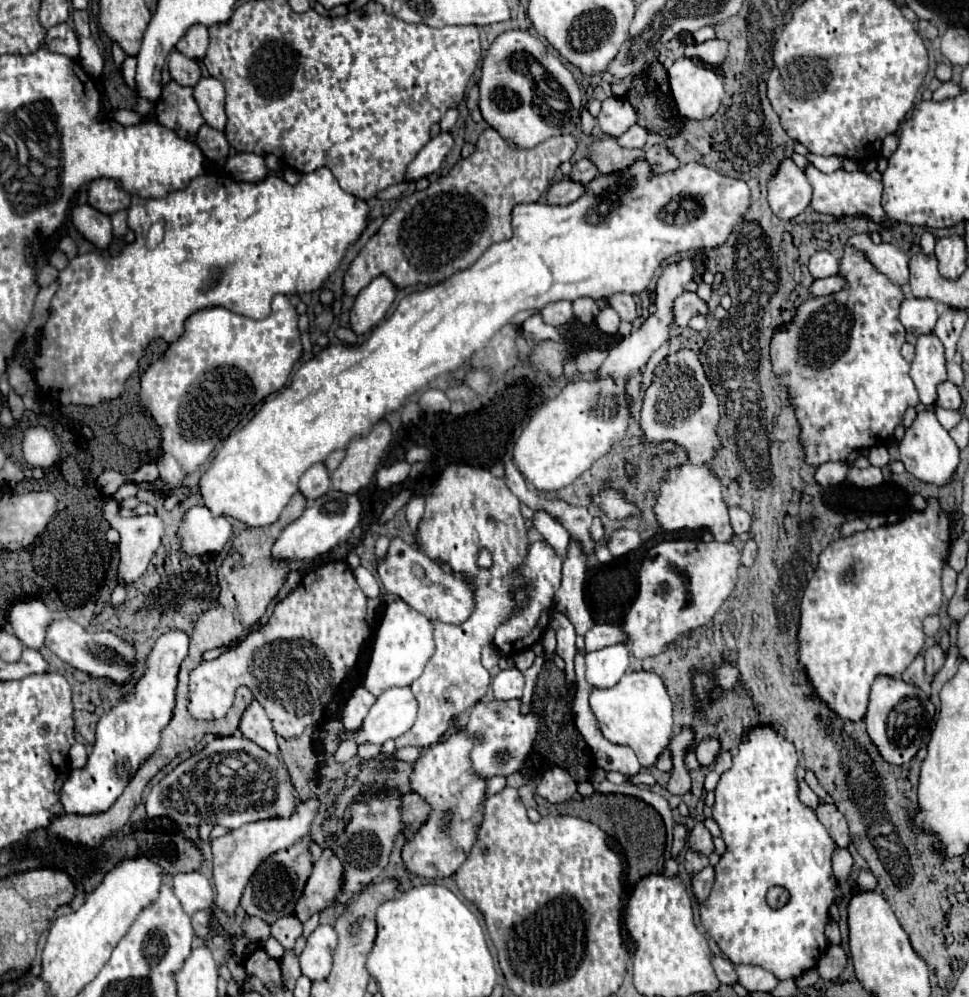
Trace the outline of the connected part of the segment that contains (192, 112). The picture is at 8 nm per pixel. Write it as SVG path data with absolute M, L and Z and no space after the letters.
M175 81L163 85L163 95L155 103L155 115L163 127L177 131L177 135L187 141L193 141L205 123L193 97L193 87L183 87Z

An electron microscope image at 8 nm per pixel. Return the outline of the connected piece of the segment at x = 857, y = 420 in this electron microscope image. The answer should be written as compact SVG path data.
M845 247L843 257L839 261L839 269L841 271L837 275L845 281L843 291L833 293L833 295L827 295L827 297L811 297L811 299L803 301L797 307L797 311L795 311L795 315L793 315L791 321L787 321L785 325L775 327L773 337L771 337L771 347L769 347L773 371L775 371L777 379L781 381L781 385L787 389L789 405L795 409L795 417L797 417L799 427L801 427L801 431L799 431L799 443L803 445L805 463L809 463L813 467L819 467L821 463L827 463L827 461L843 461L851 451L863 451L863 449L871 449L871 447L881 445L883 441L887 441L893 435L893 429L903 419L905 409L909 405L917 405L919 403L917 389L913 385L913 379L909 377L909 363L899 353L901 345L905 343L905 327L899 321L899 305L905 299L905 291L899 285L895 285L893 281L889 281L889 277L885 277L883 273L879 273L877 267L865 257L865 253L857 251L855 247Z

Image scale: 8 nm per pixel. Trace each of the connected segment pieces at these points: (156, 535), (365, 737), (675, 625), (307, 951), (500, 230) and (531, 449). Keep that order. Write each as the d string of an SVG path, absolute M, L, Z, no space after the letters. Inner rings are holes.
M105 497L103 515L109 521L109 525L115 527L121 533L121 539L119 539L119 557L121 559L119 559L119 567L117 567L117 581L129 585L143 575L143 571L147 569L153 553L161 545L161 537L163 537L163 529L165 529L163 521L161 521L159 515L143 515L143 517L137 517L137 519L123 519L113 511L111 497Z
M393 687L377 697L373 707L369 709L367 717L359 731L341 731L341 741L355 741L357 745L375 743L383 745L387 739L397 739L409 727L413 727L413 719L417 715L417 701L409 687Z
M663 541L651 547L639 569L639 595L623 623L631 639L629 651L641 659L659 655L683 633L705 625L731 595L739 557L739 549L729 541Z
M319 925L309 937L303 953L299 955L301 971L311 981L321 981L331 971L333 951L337 947L337 933L331 925Z
M485 129L477 143L475 151L467 159L459 159L455 167L441 177L437 183L431 183L425 191L415 191L403 197L397 209L383 221L379 231L367 241L367 245L359 251L359 255L351 261L349 269L343 275L343 291L345 295L357 295L361 287L369 285L377 275L387 275L397 287L407 285L433 285L441 283L459 269L471 267L483 251L497 241L509 239L511 233L511 209L517 203L533 203L537 201L549 187L557 167L563 161L569 161L575 153L575 137L559 135L549 137L533 149L517 149L511 147L495 129Z
M569 381L553 399L546 399L515 443L513 461L537 491L559 491L571 485L583 471L625 437L629 423L625 383Z

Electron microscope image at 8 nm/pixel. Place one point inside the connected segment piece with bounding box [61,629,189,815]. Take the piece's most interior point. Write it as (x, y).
(130, 732)

